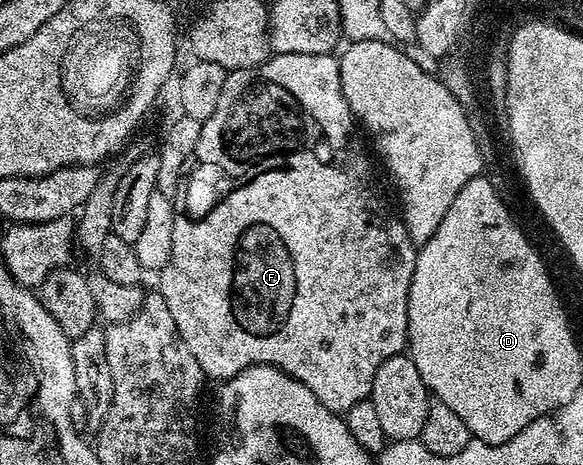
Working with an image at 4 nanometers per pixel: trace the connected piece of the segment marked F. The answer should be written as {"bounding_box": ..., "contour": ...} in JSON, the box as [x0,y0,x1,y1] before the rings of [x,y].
{"bounding_box":[158,53,417,414],"contour":[[[281,53],[269,56],[263,65],[255,69],[237,69],[229,72],[226,83],[222,87],[222,95],[218,99],[218,107],[214,107],[214,115],[203,122],[203,136],[196,145],[195,156],[210,168],[216,169],[220,161],[224,161],[225,178],[234,179],[238,175],[252,175],[252,185],[244,185],[244,189],[236,186],[236,193],[208,217],[208,221],[200,221],[200,225],[174,225],[172,250],[170,259],[159,270],[160,286],[158,292],[164,298],[166,307],[170,307],[170,315],[174,315],[174,323],[186,343],[190,347],[190,355],[198,359],[205,378],[220,377],[227,379],[235,373],[247,369],[249,365],[273,365],[283,373],[289,373],[298,379],[322,402],[331,413],[345,414],[354,403],[371,398],[374,375],[386,359],[401,356],[408,344],[408,296],[410,283],[414,279],[417,246],[408,234],[401,214],[388,206],[380,185],[376,182],[376,173],[372,170],[372,161],[356,134],[358,122],[352,112],[350,103],[342,91],[340,78],[340,62],[332,53],[318,55],[294,55]]]}

